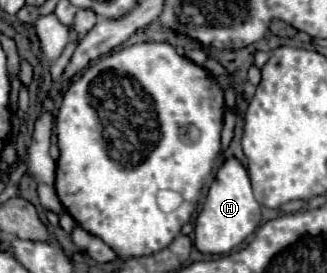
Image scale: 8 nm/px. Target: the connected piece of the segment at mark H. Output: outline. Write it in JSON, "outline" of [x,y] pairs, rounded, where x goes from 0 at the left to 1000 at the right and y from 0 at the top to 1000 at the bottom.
{"outline":[[[719,575],[688,582],[688,597],[664,626],[657,663],[639,685],[621,766],[602,788],[596,905],[633,934],[706,927],[719,905],[731,905],[786,839],[792,810],[798,810],[798,751],[786,744],[780,714],[774,714],[755,619]]]}

